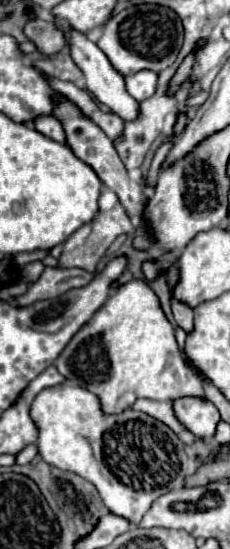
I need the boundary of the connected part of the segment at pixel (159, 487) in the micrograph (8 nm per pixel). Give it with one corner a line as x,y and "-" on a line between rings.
68,381
42,389
30,405
30,417
38,429
38,439
36,439
38,455
48,465
54,465
64,471
72,471
84,477
86,481
90,481
98,489
108,511
128,519
132,525
138,525
142,521
144,513
160,495
172,489
182,489
182,483
190,473
190,459
186,457
184,443
178,437
178,433
174,433
164,423
150,419
150,415
134,409
126,409
118,415
104,415
98,397
94,393
76,387

